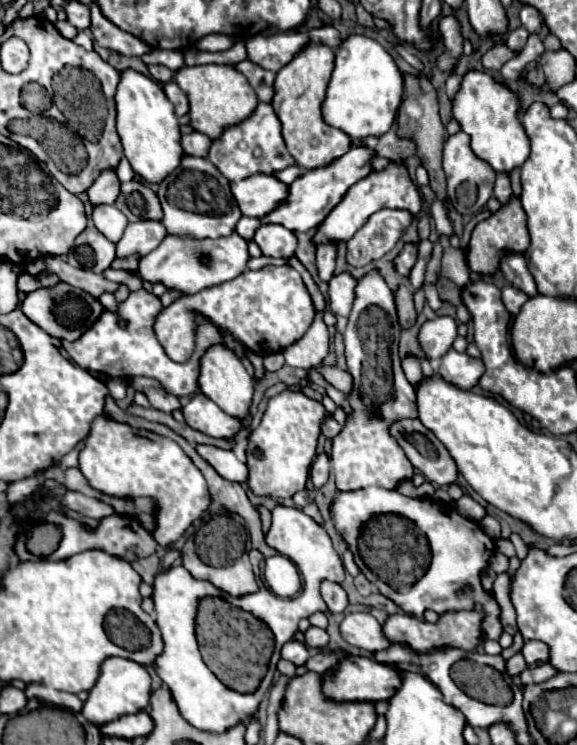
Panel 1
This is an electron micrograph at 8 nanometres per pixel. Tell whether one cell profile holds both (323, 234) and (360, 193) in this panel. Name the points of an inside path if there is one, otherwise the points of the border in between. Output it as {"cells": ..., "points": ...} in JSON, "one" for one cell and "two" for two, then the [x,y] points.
{"cells":"one","points":[[344,215]]}

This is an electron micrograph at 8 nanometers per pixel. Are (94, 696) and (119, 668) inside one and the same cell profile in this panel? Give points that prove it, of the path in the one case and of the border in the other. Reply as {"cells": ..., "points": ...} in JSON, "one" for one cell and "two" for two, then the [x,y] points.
{"cells":"one","points":[[104,681]]}

